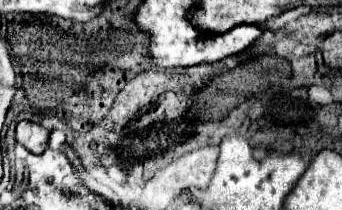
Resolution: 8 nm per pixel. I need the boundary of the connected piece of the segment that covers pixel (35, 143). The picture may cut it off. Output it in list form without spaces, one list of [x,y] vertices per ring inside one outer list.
[[[22,120],[18,122],[16,126],[16,140],[26,146],[32,154],[40,154],[46,150],[46,144],[48,144],[48,130],[36,122],[28,122],[28,120]]]

